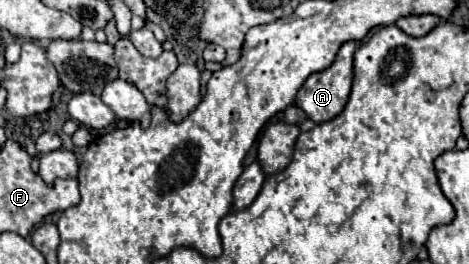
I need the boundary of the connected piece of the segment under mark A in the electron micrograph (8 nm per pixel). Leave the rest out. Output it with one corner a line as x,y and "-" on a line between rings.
344,42
336,54
336,60
332,62
332,66
328,66
326,70
312,74
302,88
298,90
296,96
296,106
300,106
308,118
312,118
314,122
326,122
334,116
338,116
346,104
346,98
350,94
350,86
352,86
352,56
356,50
356,42

